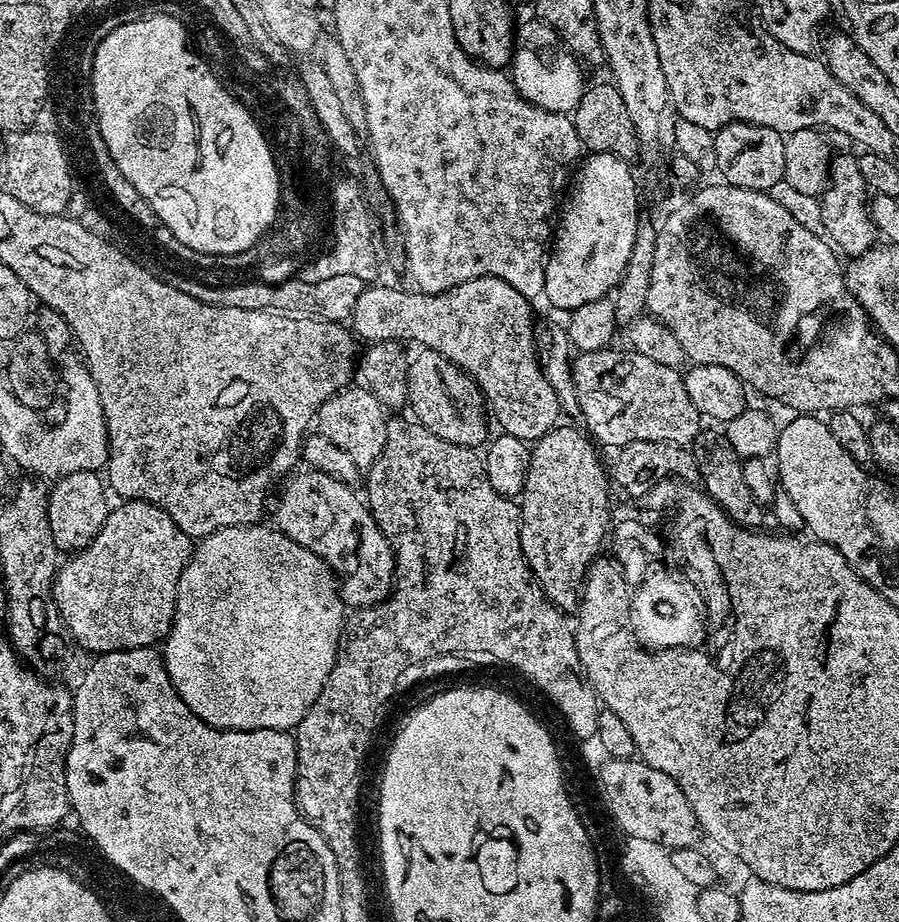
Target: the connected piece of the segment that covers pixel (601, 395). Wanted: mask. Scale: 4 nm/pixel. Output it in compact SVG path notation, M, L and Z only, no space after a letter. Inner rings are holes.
M609 346L593 352L580 352L571 361L574 388L577 390L578 406L587 435L597 445L605 444L609 450L621 448L635 440L691 445L702 430L702 417L694 402L690 402L690 394L686 394L683 375L676 368L664 366L636 351L625 351L619 352L616 346Z

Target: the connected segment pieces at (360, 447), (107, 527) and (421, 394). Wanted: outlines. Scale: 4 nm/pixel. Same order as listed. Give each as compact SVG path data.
M359 387L345 388L343 392L334 394L320 407L318 432L319 435L330 438L330 442L334 442L334 446L346 450L346 454L350 454L350 458L354 458L354 462L361 470L367 470L371 468L378 458L378 454L382 454L382 450L386 446L389 417L386 415L384 405L378 402L378 398L374 398L374 394L368 391L367 387Z
M124 500L117 508L115 505L109 511L102 530L98 530L95 538L79 552L71 553L56 573L52 593L58 602L67 635L71 639L73 636L91 654L159 645L172 629L178 578L182 578L182 570L192 557L193 547L193 537L178 530L174 518L149 500Z
M421 349L418 356L409 361L407 374L408 408L417 423L432 434L442 438L443 441L452 442L455 445L466 445L471 448L481 447L489 437L487 404L476 381L464 371L463 368L450 362L442 354L432 349Z

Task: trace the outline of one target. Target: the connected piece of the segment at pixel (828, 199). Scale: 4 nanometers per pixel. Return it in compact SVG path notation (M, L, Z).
M841 152L830 162L828 182L820 196L822 222L827 239L847 257L861 256L877 243L878 231L869 212L870 189L859 169L857 157L851 152Z

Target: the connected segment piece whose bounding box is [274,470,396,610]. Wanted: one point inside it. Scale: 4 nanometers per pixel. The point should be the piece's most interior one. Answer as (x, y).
(323, 514)

